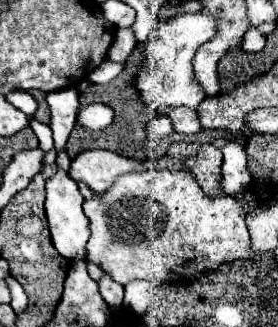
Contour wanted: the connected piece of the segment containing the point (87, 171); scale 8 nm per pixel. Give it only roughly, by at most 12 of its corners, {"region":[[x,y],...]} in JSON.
{"region":[[82,150],[68,176],[92,192],[106,192],[116,176],[142,162],[110,150]]}

